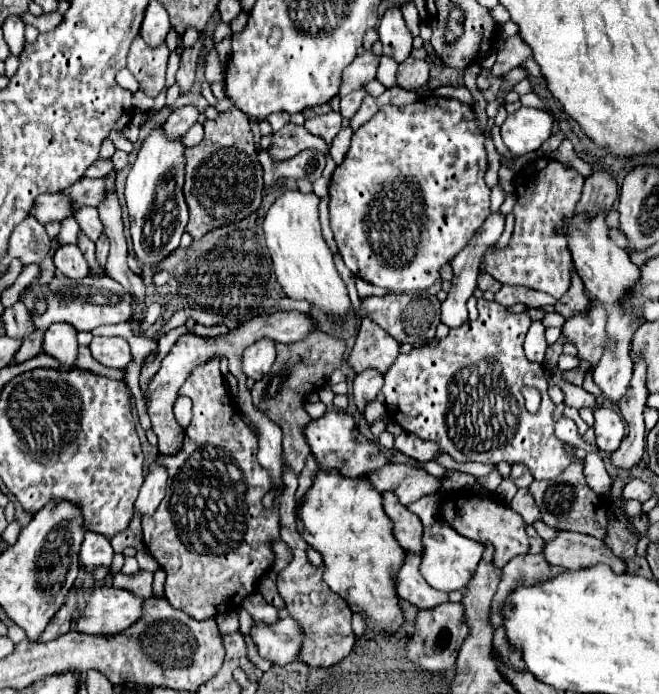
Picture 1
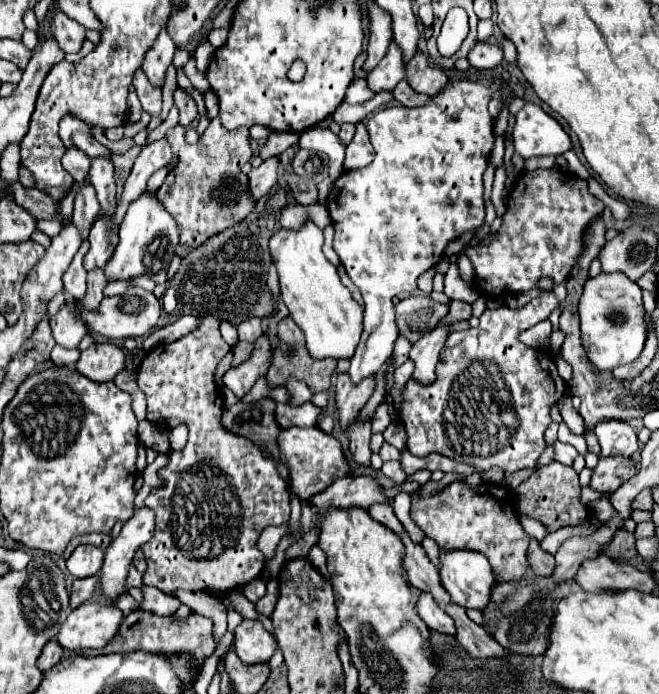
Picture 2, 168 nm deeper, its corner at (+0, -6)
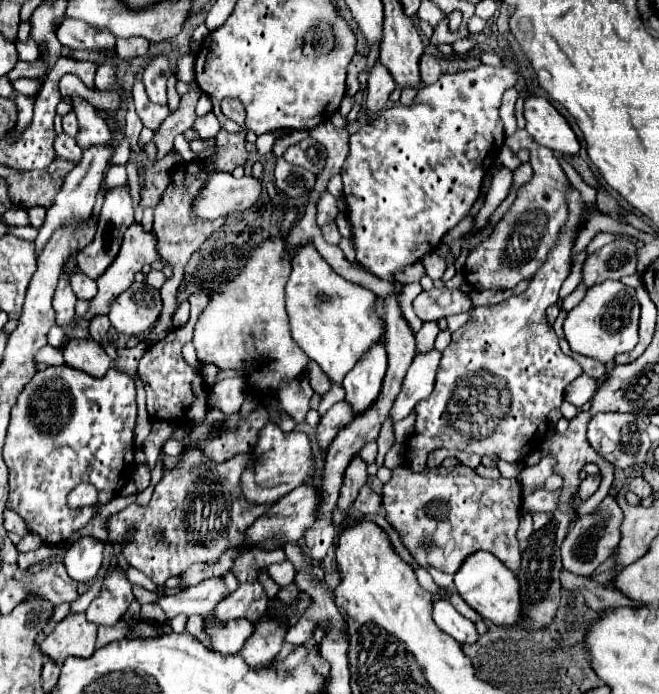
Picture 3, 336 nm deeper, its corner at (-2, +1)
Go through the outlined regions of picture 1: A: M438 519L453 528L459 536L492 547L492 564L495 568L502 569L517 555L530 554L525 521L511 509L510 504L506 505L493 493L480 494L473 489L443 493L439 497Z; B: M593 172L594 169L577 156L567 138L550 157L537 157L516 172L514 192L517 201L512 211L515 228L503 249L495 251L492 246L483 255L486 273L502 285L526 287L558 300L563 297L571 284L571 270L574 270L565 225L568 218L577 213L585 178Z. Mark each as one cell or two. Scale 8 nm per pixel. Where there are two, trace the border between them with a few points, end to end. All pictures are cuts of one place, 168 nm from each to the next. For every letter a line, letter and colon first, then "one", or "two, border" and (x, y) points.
A: one
B: two, border (550, 156), (574, 168), (585, 177)

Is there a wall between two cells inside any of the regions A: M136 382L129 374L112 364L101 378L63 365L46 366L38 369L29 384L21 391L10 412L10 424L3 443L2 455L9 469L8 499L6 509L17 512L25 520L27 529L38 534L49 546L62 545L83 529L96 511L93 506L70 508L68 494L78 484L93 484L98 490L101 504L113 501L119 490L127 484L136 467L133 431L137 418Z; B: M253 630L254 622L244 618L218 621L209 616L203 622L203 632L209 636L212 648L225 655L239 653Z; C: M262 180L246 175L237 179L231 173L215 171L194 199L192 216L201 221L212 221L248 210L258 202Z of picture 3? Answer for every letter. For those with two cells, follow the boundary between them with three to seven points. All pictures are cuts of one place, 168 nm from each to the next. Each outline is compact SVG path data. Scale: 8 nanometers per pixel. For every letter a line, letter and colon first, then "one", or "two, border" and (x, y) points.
A: one
B: one
C: one

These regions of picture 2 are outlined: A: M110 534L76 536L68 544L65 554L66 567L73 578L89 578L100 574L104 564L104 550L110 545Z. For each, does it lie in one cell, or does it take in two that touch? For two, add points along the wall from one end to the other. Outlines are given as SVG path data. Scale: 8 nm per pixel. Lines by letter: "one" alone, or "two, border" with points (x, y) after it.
A: two, border (104, 549), (94, 544), (82, 543), (70, 553), (66, 560)

